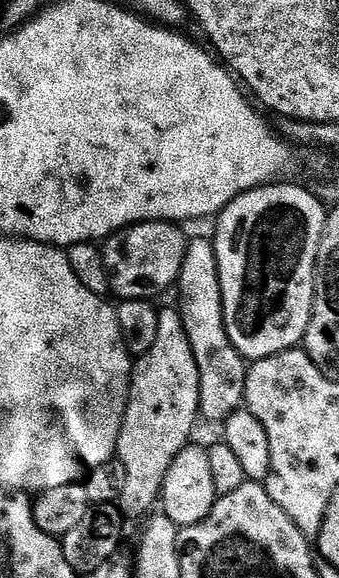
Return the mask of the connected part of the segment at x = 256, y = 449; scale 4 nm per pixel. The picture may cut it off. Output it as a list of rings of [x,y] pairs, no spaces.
[[[185,261],[181,265],[177,283],[178,290],[177,309],[185,324],[185,332],[193,344],[193,356],[197,360],[199,369],[199,409],[202,417],[208,418],[211,422],[223,422],[228,417],[227,427],[224,428],[223,434],[227,437],[228,448],[231,449],[240,468],[243,469],[242,477],[262,483],[266,479],[271,463],[269,432],[265,432],[265,424],[261,424],[261,420],[252,410],[246,408],[235,410],[238,406],[244,405],[243,393],[249,362],[241,352],[237,352],[237,348],[227,335],[219,269],[215,261]]]

